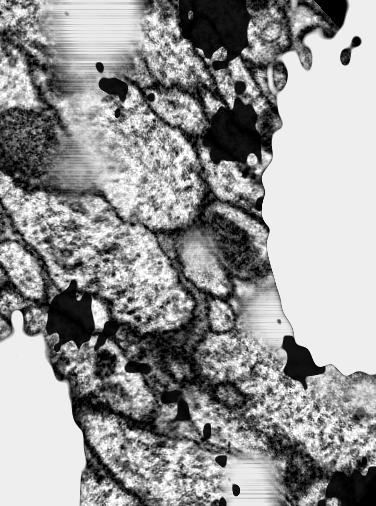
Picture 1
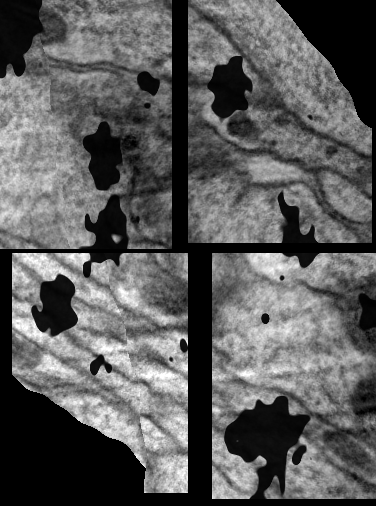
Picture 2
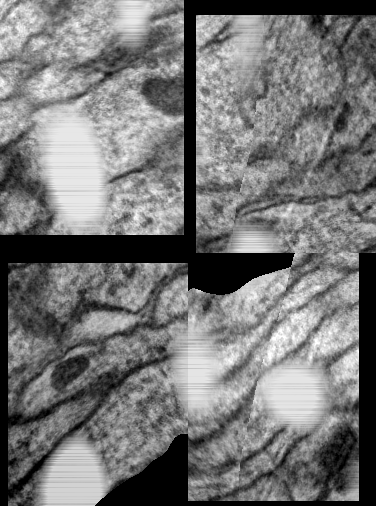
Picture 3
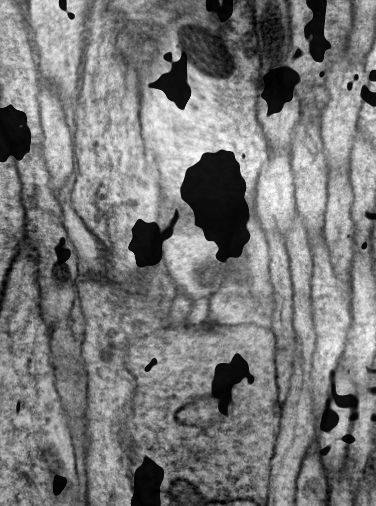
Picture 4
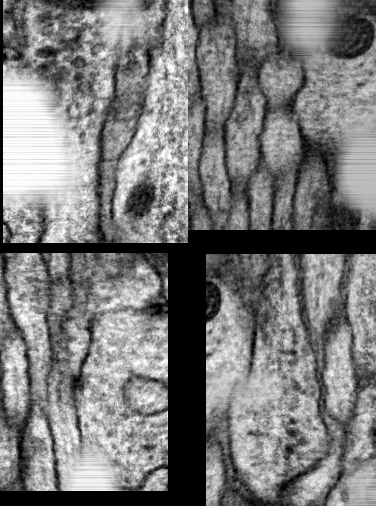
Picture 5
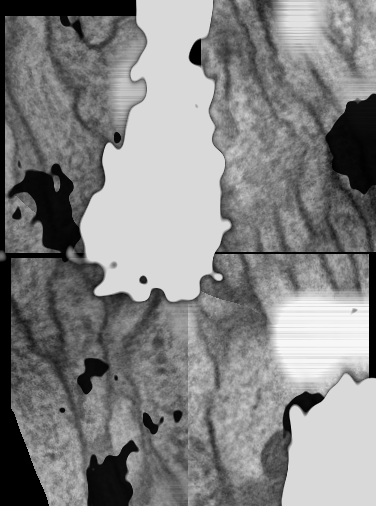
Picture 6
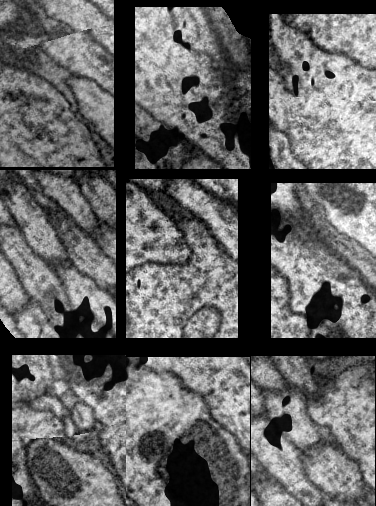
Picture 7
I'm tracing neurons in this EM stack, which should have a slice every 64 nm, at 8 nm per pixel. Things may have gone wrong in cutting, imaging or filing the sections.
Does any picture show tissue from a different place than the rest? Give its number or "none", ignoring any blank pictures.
none

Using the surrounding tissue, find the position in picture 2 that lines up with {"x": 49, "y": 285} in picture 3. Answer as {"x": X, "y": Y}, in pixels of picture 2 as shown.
{"x": 200, "y": 212}

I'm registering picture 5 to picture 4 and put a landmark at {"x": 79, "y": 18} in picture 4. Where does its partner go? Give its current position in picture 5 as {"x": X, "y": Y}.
{"x": 303, "y": 261}

